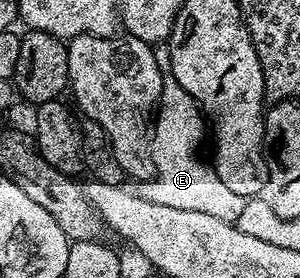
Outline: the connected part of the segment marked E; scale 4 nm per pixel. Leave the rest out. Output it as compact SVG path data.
M165 46L153 48L155 62L161 71L161 98L151 129L153 161L157 167L154 180L142 180L136 185L136 192L147 202L159 202L159 206L175 206L175 210L199 210L199 214L212 214L232 224L243 211L246 197L235 194L217 176L217 171L201 161L201 139L207 136L207 120L201 108L183 86L173 77L169 49Z

